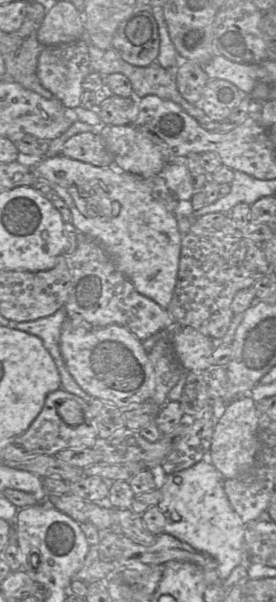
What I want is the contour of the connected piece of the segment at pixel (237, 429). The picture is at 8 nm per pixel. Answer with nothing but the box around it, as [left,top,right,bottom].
[209,396,260,479]

